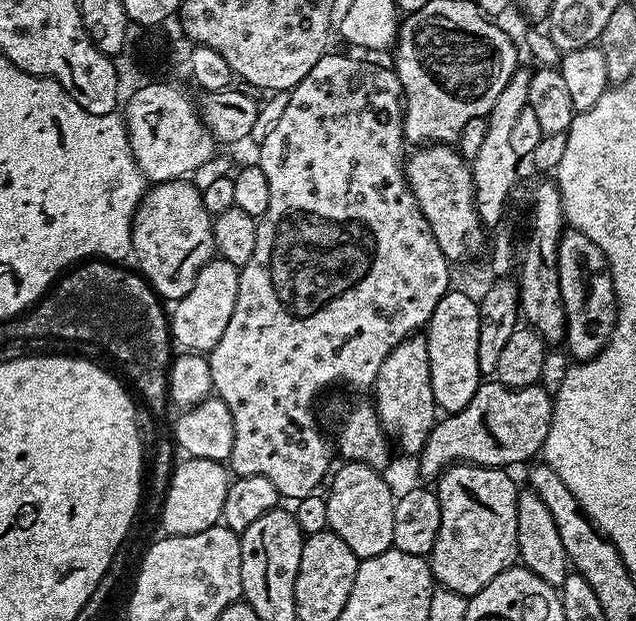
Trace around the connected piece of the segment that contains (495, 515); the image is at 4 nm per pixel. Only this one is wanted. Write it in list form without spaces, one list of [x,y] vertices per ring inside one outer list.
[[[453,464],[439,475],[435,483],[440,505],[440,527],[430,555],[433,579],[443,589],[471,596],[482,592],[494,576],[517,565],[518,487],[509,471],[494,466]]]

